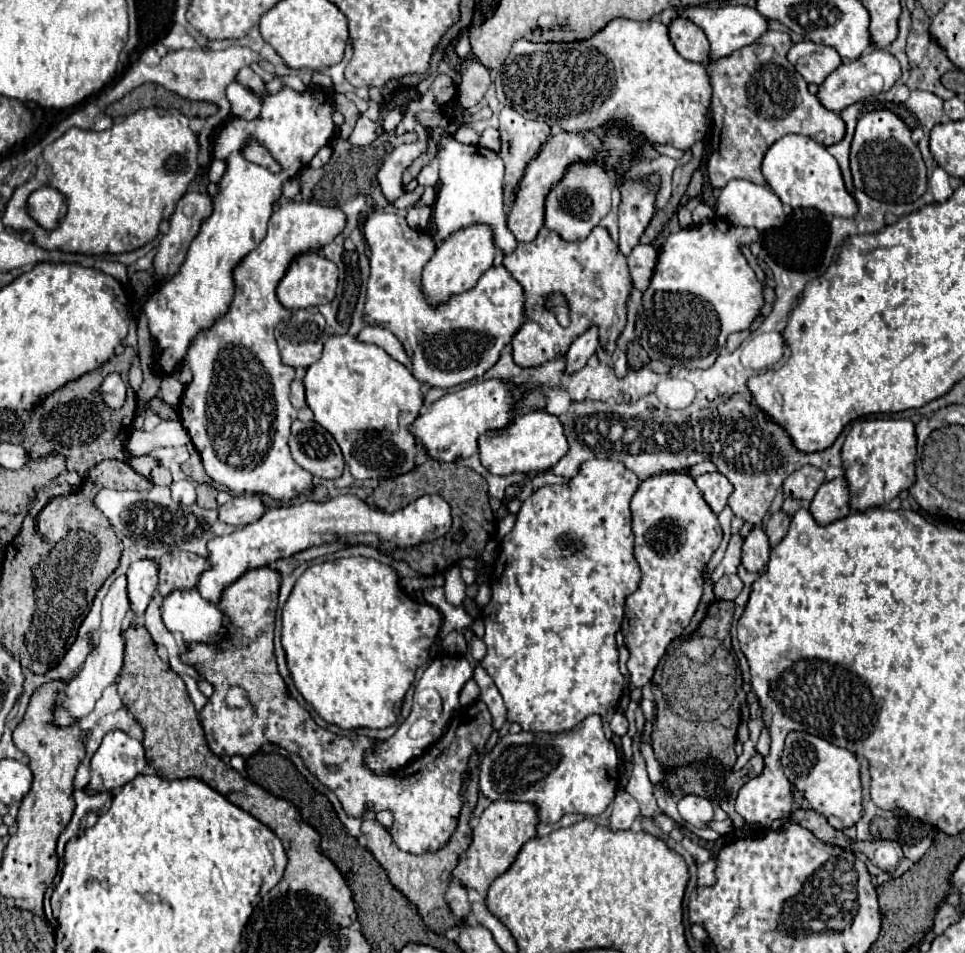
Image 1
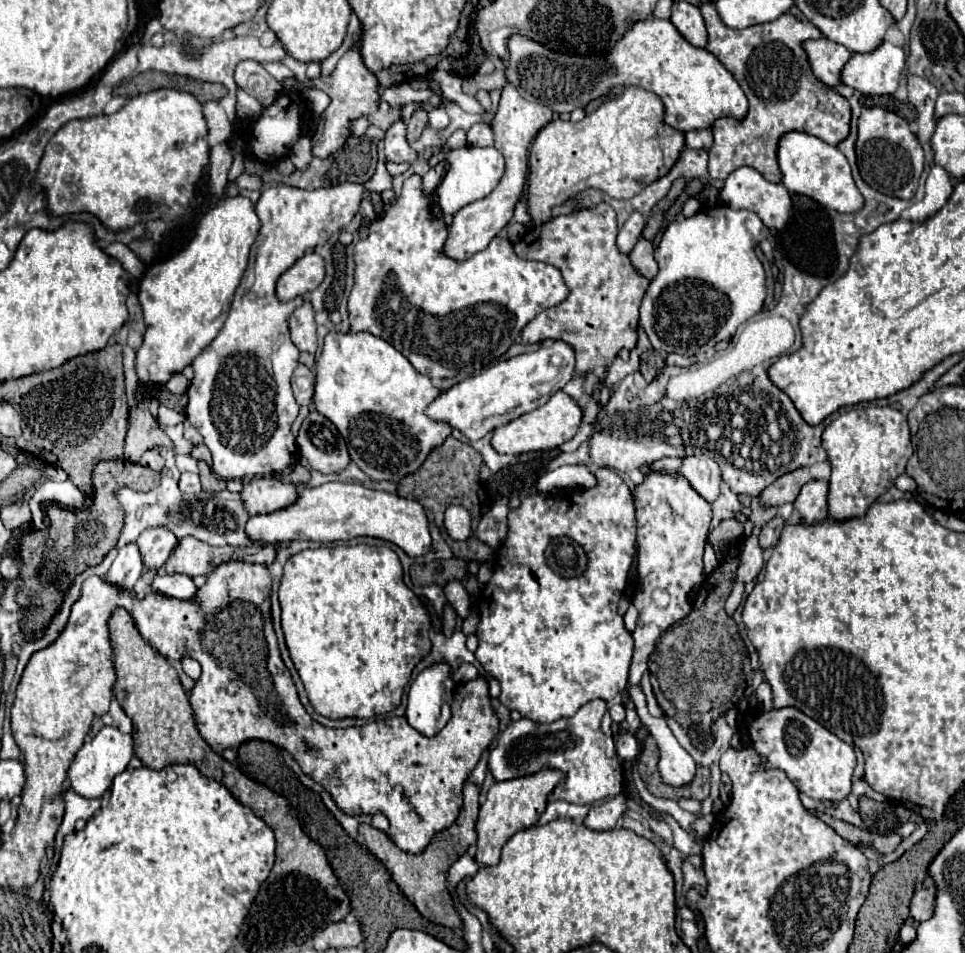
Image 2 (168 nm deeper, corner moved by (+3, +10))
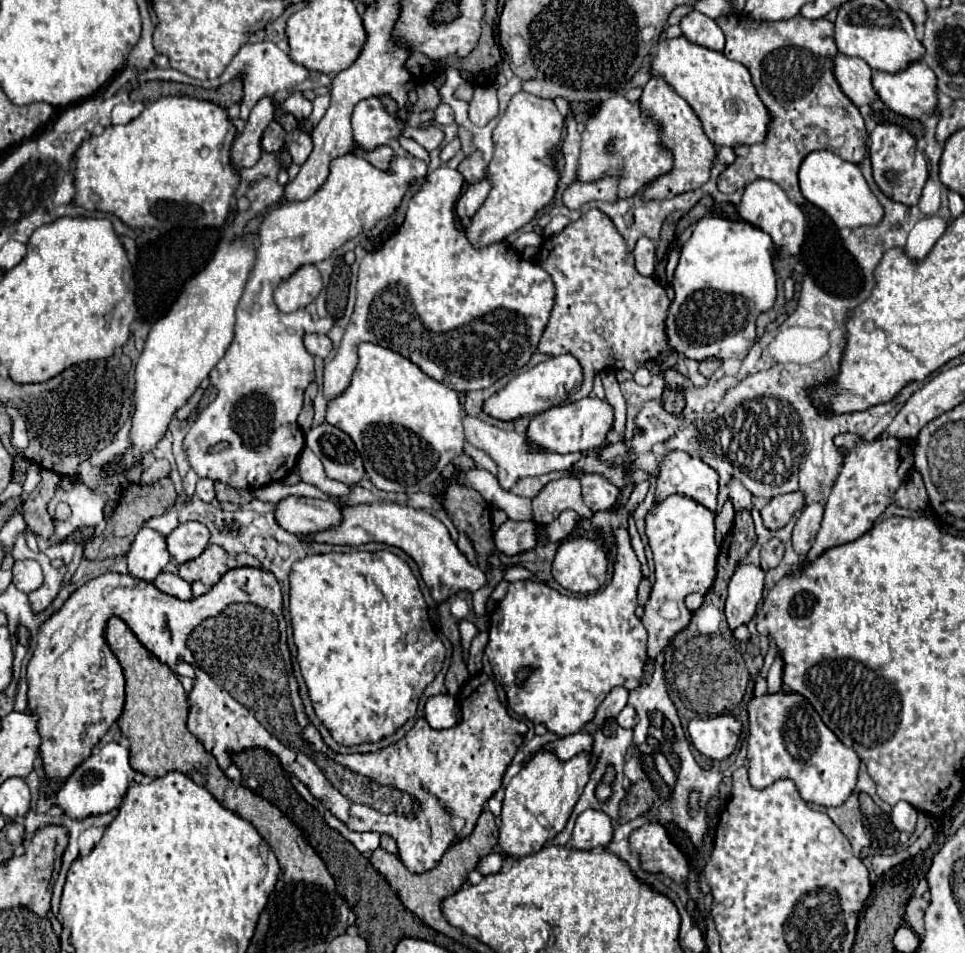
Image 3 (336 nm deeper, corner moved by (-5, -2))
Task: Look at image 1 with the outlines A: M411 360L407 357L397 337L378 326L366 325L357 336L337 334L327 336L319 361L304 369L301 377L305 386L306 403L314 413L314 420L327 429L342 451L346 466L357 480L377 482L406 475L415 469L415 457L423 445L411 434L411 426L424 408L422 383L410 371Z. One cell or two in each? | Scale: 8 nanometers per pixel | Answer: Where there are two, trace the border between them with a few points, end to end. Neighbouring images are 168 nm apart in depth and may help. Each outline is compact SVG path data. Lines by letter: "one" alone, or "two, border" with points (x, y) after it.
A: two, border (356, 336), (362, 342), (370, 342), (384, 348), (394, 358), (409, 368)

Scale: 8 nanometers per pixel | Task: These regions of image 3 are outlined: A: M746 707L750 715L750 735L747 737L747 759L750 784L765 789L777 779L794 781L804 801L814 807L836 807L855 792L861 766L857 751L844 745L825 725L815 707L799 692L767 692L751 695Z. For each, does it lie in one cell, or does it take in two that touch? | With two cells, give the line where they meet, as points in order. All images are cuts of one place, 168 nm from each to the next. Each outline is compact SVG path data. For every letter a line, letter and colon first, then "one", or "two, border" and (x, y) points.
A: one

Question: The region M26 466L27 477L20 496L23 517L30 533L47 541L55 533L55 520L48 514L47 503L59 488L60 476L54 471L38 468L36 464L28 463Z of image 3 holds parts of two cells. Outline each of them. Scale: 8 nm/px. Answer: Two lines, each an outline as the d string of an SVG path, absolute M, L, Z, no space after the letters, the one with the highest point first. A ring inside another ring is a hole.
M28 463L26 466L28 466L28 469L25 469L27 477L24 484L22 484L23 491L20 496L22 501L27 499L27 496L30 495L34 489L36 489L39 481L41 480L39 468L36 464Z
M39 468L41 475L41 480L38 483L38 486L30 495L27 496L26 500L22 501L23 504L23 517L27 528L30 533L35 534L44 541L49 540L55 533L55 520L53 517L50 517L47 510L47 503L50 502L52 497L54 497L55 491L59 488L60 476L54 471L49 471L48 469Z

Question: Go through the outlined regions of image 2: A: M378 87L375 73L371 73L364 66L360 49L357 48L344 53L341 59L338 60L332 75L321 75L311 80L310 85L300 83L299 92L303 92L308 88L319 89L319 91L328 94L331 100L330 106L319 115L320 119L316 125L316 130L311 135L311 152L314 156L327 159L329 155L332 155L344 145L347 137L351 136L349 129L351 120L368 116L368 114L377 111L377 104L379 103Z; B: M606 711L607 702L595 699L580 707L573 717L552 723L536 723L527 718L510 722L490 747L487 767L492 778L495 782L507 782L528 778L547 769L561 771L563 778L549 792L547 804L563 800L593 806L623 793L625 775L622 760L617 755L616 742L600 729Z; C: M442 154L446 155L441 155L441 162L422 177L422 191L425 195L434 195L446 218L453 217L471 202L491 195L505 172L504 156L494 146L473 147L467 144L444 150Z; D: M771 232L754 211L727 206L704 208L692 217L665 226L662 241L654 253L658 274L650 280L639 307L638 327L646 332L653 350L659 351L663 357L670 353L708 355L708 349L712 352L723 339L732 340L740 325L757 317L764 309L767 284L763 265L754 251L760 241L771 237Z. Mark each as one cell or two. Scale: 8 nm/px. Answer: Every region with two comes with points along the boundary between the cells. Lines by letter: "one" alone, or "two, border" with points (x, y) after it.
A: one
B: one
C: two, border (441, 159), (446, 165), (440, 181), (433, 192), (434, 194)
D: one

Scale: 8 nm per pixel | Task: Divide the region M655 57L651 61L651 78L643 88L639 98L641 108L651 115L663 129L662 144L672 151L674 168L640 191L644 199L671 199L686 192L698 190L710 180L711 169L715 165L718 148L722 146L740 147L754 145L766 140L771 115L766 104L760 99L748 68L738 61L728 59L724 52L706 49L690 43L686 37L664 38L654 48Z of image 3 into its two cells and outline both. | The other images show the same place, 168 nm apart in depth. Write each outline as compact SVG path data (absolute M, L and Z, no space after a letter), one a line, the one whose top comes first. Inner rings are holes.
M683 36L674 39L665 37L657 42L654 52L651 76L663 76L678 95L686 99L716 148L754 145L766 140L771 122L770 110L760 99L745 65L728 59L724 52L690 43Z
M651 76L639 98L641 108L651 115L663 129L662 144L672 151L674 168L667 175L662 175L640 191L644 199L671 199L686 192L698 190L710 180L711 169L715 165L718 148L704 133L702 122L694 109L680 97L663 76Z

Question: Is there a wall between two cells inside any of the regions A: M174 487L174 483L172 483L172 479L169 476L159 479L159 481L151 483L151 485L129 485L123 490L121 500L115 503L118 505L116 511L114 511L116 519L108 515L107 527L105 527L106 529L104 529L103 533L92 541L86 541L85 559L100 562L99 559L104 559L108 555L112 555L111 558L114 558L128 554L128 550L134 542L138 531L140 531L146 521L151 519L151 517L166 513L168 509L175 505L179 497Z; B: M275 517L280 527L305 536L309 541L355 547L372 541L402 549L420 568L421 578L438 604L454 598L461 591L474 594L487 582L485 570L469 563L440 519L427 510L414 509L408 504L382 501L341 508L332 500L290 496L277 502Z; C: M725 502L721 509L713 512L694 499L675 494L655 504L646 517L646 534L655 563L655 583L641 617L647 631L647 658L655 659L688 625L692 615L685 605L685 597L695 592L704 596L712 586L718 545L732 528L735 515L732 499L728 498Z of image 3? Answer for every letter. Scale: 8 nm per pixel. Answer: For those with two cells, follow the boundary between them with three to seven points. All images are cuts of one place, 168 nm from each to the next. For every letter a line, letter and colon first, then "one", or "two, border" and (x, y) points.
A: one
B: two, border (342, 508), (342, 521), (338, 525), (306, 536)
C: two, border (715, 512), (714, 538), (718, 544)

